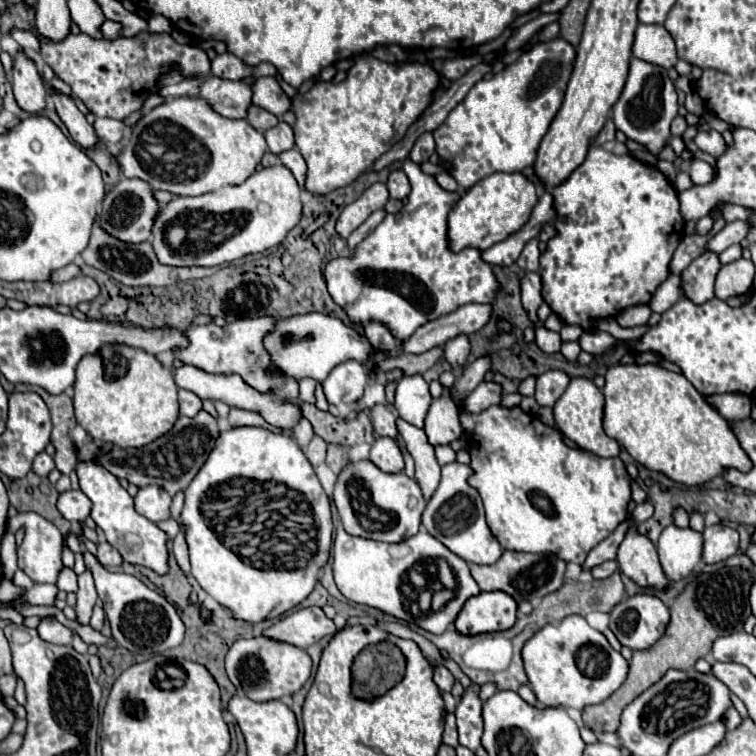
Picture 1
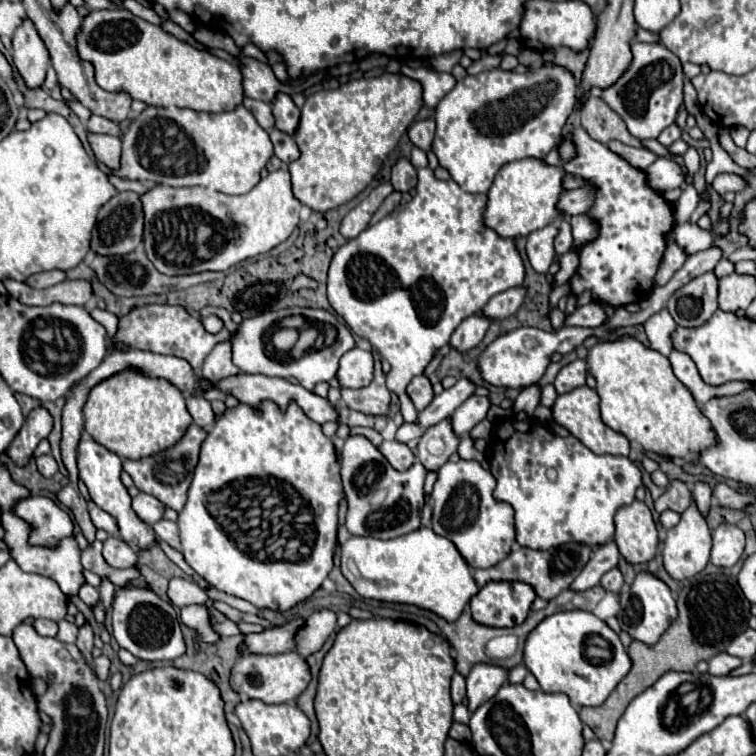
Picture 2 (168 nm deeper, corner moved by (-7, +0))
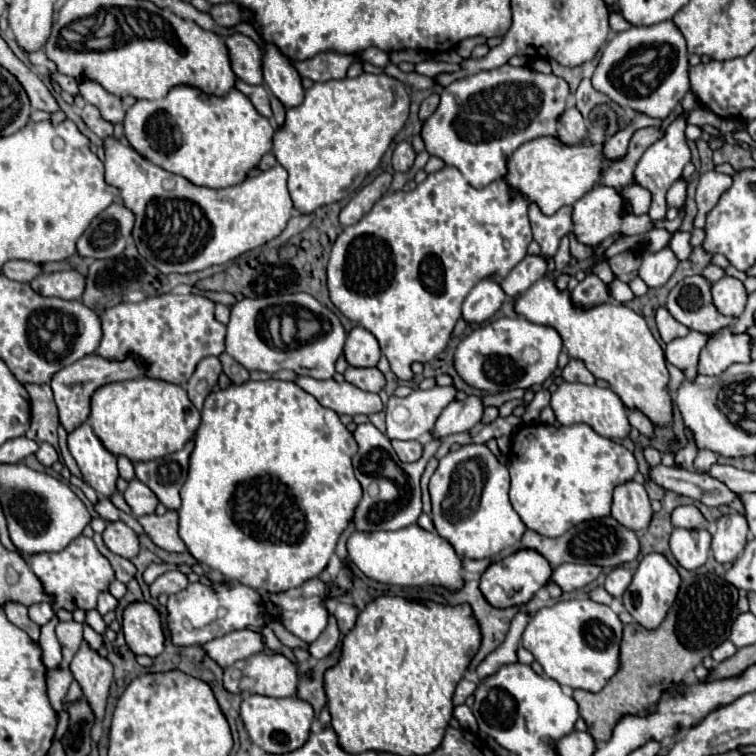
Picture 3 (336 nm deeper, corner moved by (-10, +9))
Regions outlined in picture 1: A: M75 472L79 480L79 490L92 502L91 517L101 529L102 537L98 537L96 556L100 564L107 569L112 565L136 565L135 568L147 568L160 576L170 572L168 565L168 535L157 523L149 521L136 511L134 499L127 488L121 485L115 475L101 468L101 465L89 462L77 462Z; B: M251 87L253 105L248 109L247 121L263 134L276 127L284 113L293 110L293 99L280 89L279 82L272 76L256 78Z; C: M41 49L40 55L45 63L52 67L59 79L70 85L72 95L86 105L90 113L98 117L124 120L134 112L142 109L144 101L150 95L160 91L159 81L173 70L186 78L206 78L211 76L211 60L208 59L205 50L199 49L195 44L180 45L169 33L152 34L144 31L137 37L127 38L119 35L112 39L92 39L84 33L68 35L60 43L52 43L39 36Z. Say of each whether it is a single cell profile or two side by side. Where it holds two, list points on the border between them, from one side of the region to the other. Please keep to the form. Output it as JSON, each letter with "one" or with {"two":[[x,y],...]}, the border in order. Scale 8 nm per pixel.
{"A":{"two":[[102,537],[119,553],[124,564]]},"B":{"two":[[253,104],[265,108],[280,118]]},"C":"one"}

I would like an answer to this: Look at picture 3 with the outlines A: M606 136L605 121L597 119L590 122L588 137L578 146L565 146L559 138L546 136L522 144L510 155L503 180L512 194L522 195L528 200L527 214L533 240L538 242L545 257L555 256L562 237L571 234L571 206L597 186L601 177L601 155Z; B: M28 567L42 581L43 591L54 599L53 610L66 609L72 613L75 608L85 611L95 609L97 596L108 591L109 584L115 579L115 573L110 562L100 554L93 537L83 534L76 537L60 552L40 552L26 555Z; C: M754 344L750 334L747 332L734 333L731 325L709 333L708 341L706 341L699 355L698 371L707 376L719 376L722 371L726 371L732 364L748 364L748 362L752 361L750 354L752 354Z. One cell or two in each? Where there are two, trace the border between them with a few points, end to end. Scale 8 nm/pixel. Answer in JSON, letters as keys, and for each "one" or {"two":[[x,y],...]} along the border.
{"A":{"two":[[529,203],[534,203],[546,215],[551,215],[563,205],[570,206]]},"B":"one","C":"one"}

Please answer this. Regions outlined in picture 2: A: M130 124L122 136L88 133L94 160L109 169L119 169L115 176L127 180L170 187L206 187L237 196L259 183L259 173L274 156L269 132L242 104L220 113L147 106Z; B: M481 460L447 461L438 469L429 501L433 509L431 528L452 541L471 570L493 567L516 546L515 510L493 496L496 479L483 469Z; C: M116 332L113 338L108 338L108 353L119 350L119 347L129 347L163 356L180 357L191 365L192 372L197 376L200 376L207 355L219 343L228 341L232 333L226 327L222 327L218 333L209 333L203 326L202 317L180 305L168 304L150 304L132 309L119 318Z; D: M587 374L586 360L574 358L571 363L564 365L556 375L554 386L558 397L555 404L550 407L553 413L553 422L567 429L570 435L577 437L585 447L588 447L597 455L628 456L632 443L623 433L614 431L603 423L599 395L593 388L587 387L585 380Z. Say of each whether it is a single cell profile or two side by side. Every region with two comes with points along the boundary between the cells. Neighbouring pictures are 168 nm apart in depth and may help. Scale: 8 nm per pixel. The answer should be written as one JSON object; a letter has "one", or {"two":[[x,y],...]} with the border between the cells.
{"A":{"two":[[120,136],[121,154],[119,169]]},"B":"one","C":"one","D":{"two":[[585,385],[583,384],[569,392],[563,392],[558,395]]}}

